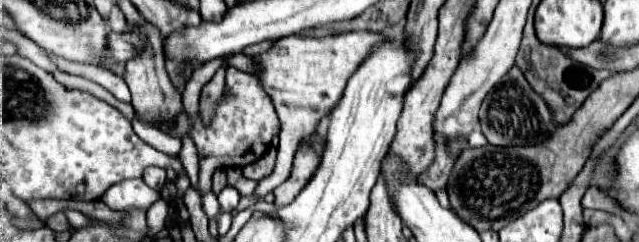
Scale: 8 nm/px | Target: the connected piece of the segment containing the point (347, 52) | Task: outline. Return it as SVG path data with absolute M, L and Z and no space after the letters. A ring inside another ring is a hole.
M346 32L326 38L288 36L274 42L274 46L268 52L254 56L254 60L258 60L260 64L256 76L264 86L264 90L270 94L280 120L280 144L276 168L270 176L258 182L254 190L256 198L262 200L268 192L272 192L278 184L282 184L290 176L292 158L300 142L312 132L316 132L320 120L328 116L342 98L348 78L370 56L372 48L384 40L386 38L376 32Z

